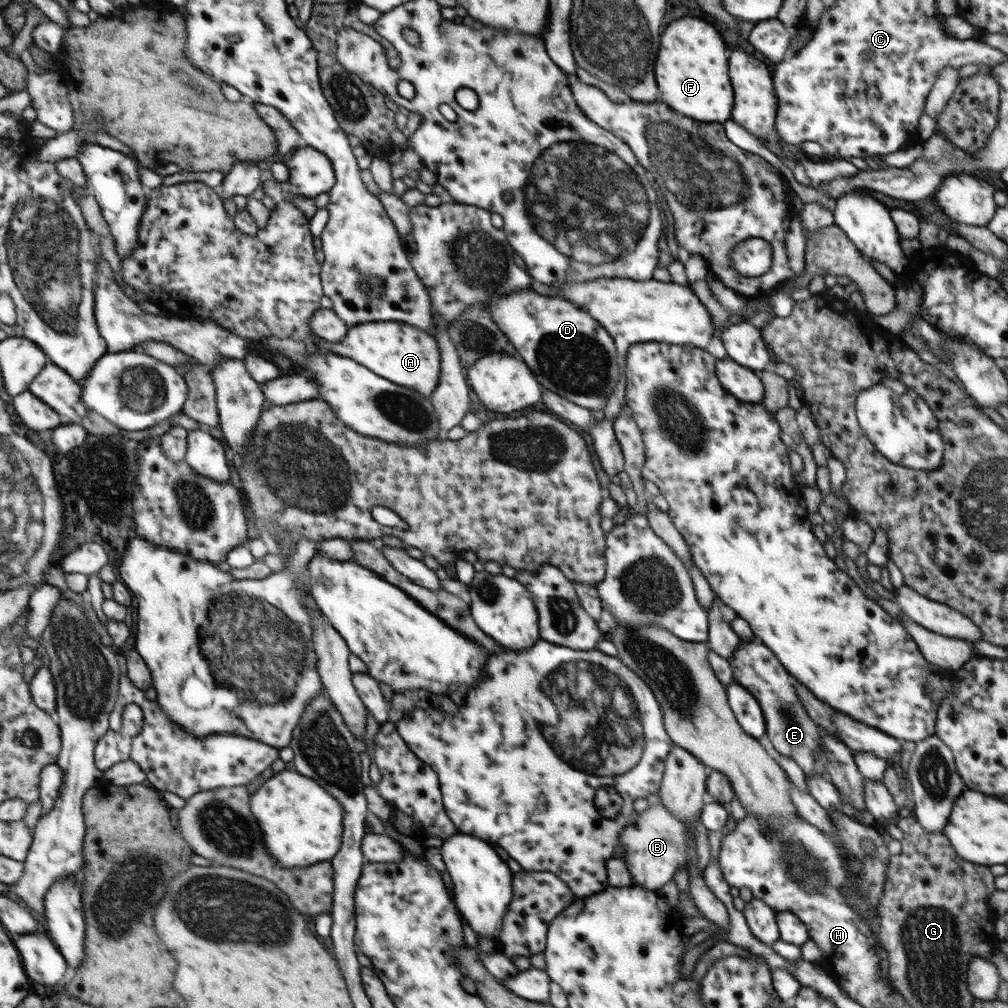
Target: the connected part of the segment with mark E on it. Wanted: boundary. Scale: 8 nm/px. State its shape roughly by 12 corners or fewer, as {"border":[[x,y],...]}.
{"border":[[756,637],[730,664],[760,703],[764,736],[806,777],[829,780],[819,729],[791,675]]}

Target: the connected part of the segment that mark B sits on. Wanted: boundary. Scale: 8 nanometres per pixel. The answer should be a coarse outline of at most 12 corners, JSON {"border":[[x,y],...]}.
{"border":[[658,793],[624,828],[631,886],[660,892],[686,869],[688,830]]}

